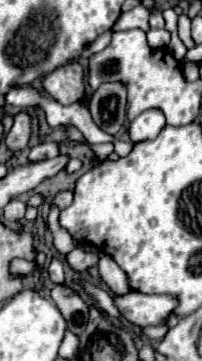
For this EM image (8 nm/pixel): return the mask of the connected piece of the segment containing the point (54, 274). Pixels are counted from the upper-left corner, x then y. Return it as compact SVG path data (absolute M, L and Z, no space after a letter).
M53 257L48 266L49 278L54 284L64 284L65 273L63 264L57 257Z

